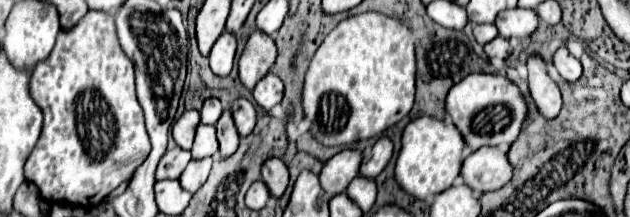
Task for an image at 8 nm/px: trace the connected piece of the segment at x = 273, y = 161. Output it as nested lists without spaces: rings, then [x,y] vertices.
[[[270,158],[262,164],[262,180],[270,190],[272,198],[280,198],[288,186],[288,168],[280,158]]]

